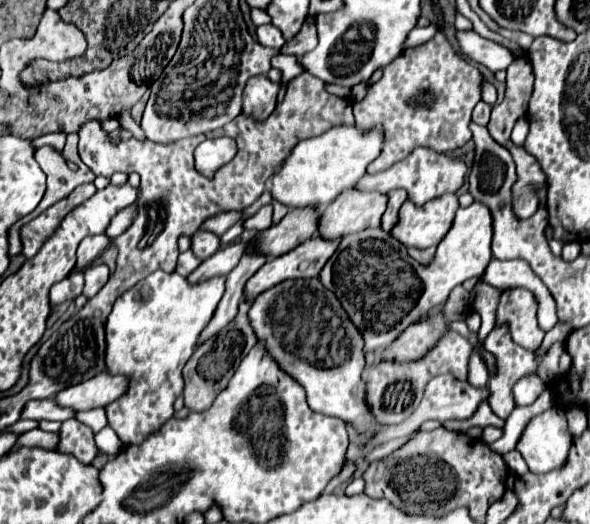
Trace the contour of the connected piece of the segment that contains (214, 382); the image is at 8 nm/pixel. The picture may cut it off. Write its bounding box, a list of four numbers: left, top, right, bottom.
[184,300,258,412]

